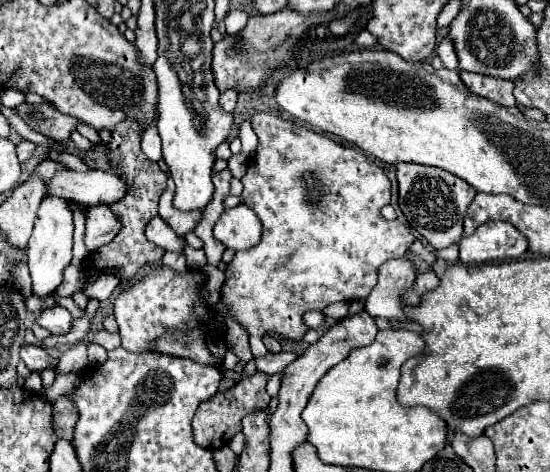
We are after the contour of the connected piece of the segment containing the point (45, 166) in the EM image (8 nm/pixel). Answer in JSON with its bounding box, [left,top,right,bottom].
[36,160,64,182]

